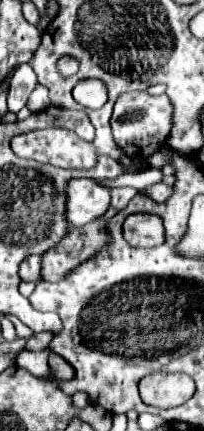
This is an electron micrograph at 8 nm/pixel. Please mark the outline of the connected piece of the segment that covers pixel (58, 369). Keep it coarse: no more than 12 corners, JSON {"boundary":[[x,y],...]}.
{"boundary":[[50,354],[50,368],[60,380],[70,380],[74,368],[58,354]]}

